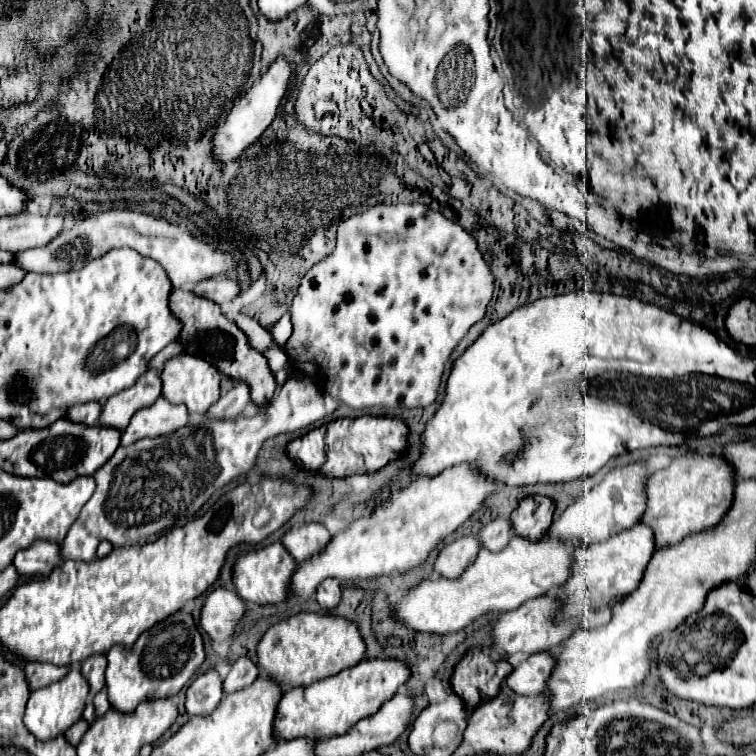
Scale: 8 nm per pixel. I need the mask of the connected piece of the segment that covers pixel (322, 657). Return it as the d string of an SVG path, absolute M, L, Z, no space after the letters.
M296 613L284 621L274 623L258 643L258 663L272 679L286 689L306 687L314 681L336 675L366 659L366 641L354 621L336 615Z

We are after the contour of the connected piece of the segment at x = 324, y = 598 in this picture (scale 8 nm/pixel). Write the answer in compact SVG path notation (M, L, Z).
M328 577L328 581L322 581L320 589L316 589L316 601L326 609L334 609L340 603L340 597L342 597L342 587L340 587L340 581L336 581L334 577Z

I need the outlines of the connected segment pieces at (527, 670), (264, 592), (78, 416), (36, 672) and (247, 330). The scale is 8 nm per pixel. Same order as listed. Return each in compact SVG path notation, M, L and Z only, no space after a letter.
M532 653L510 673L506 685L520 695L540 695L546 691L548 673L552 673L552 665L556 665L554 653Z
M272 543L262 549L240 553L238 563L234 565L234 585L238 595L248 603L278 605L284 601L284 589L288 589L288 577L292 577L292 569L296 569L296 561L288 549L284 549L282 543Z
M90 401L90 403L74 405L72 409L68 409L68 419L76 423L86 423L86 425L100 425L100 413L102 413L102 403Z
M28 661L24 665L24 671L26 671L28 683L30 683L30 691L34 691L34 689L48 687L48 685L60 681L70 671L70 667L60 669L56 665L44 665L44 663L38 663L38 661Z
M238 313L238 315L232 317L232 321L238 325L238 329L244 331L244 335L248 337L248 343L250 343L256 351L264 351L266 347L274 345L270 333L268 333L254 317L248 317L248 315L244 315L244 313Z

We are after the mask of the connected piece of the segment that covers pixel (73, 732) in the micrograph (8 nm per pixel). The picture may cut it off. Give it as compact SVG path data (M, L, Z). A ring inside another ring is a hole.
M80 719L80 721L78 721L72 729L68 729L64 735L66 735L66 739L68 739L72 745L78 745L80 739L84 737L84 733L88 731L88 727L90 727L90 725L88 725L84 719Z

